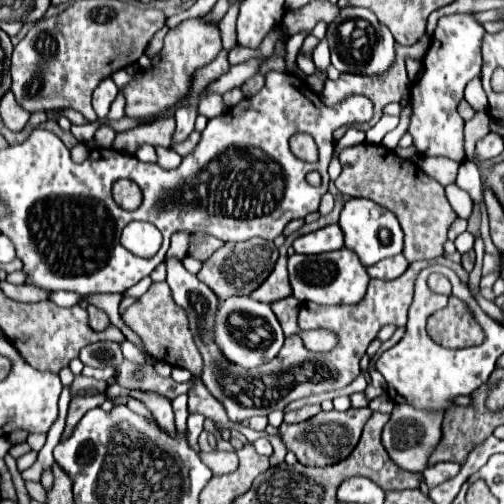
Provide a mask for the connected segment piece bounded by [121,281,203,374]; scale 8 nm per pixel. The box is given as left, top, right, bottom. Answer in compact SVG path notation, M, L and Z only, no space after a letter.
M166 281L152 283L149 290L141 296L141 300L137 300L133 306L129 306L127 312L121 318L125 320L125 324L133 332L137 332L141 336L141 340L143 340L143 344L145 344L145 348L151 356L155 356L157 360L169 362L171 366L187 368L191 374L201 372L203 360L201 360L201 354L199 354L199 350L193 342L193 334L189 330L187 314L181 306L175 304Z

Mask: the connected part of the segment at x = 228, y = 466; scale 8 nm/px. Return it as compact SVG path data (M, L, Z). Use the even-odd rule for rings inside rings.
M209 452L201 454L203 462L211 466L213 474L229 474L237 468L237 454L235 452Z

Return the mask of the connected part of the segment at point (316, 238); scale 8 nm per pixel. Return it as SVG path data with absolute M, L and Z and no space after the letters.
M331 224L317 232L299 236L293 242L293 248L297 254L323 254L323 252L339 250L343 248L343 232L337 224Z

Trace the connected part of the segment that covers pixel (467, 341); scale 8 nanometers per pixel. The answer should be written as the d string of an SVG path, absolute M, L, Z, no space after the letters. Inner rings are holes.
M449 298L449 304L429 318L429 336L447 348L475 346L475 338L485 338L467 304L457 298Z

